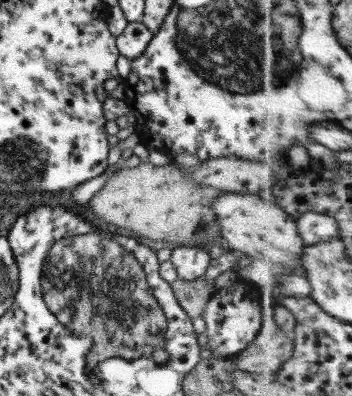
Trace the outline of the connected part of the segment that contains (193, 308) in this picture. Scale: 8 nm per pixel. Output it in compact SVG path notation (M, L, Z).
M203 275L195 280L177 278L170 287L178 295L178 305L193 319L201 314L204 304L212 295L213 279L204 279Z

